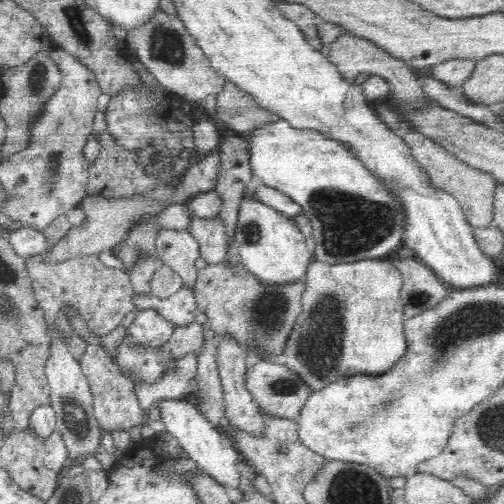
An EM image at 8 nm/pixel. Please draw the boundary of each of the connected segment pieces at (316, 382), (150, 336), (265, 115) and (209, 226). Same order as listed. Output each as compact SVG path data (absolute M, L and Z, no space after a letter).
M390 258L364 259L337 265L314 259L307 266L305 291L301 296L304 312L298 316L292 328L282 359L313 392L354 374L384 374L406 354L408 343L404 334L406 319L403 312L405 285L400 271L388 262Z
M150 310L138 311L136 319L126 329L126 333L136 342L148 347L167 345L175 326L162 319L159 312Z
M228 82L214 99L218 123L241 136L262 124L281 120L280 116L261 108L254 96L233 83Z
M193 217L188 231L198 243L199 257L204 258L209 265L220 264L227 260L232 244L229 244L225 226L218 217L213 220Z

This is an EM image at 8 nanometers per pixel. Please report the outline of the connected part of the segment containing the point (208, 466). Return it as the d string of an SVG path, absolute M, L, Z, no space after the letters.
M164 398L164 400L158 400L156 406L159 418L165 424L165 431L178 439L187 456L192 458L203 472L221 485L232 486L232 488L240 486L240 470L238 470L238 464L242 462L240 451L234 447L226 447L222 443L222 431L210 424L191 399Z

